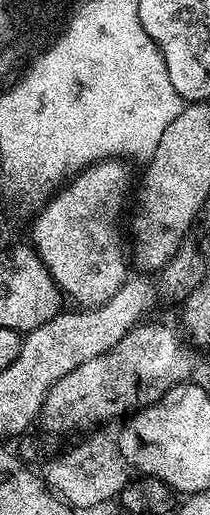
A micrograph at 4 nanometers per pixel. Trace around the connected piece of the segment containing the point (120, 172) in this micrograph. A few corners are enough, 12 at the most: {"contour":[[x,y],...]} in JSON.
{"contour":[[126,161],[85,166],[31,222],[55,285],[103,306],[129,277]]}

